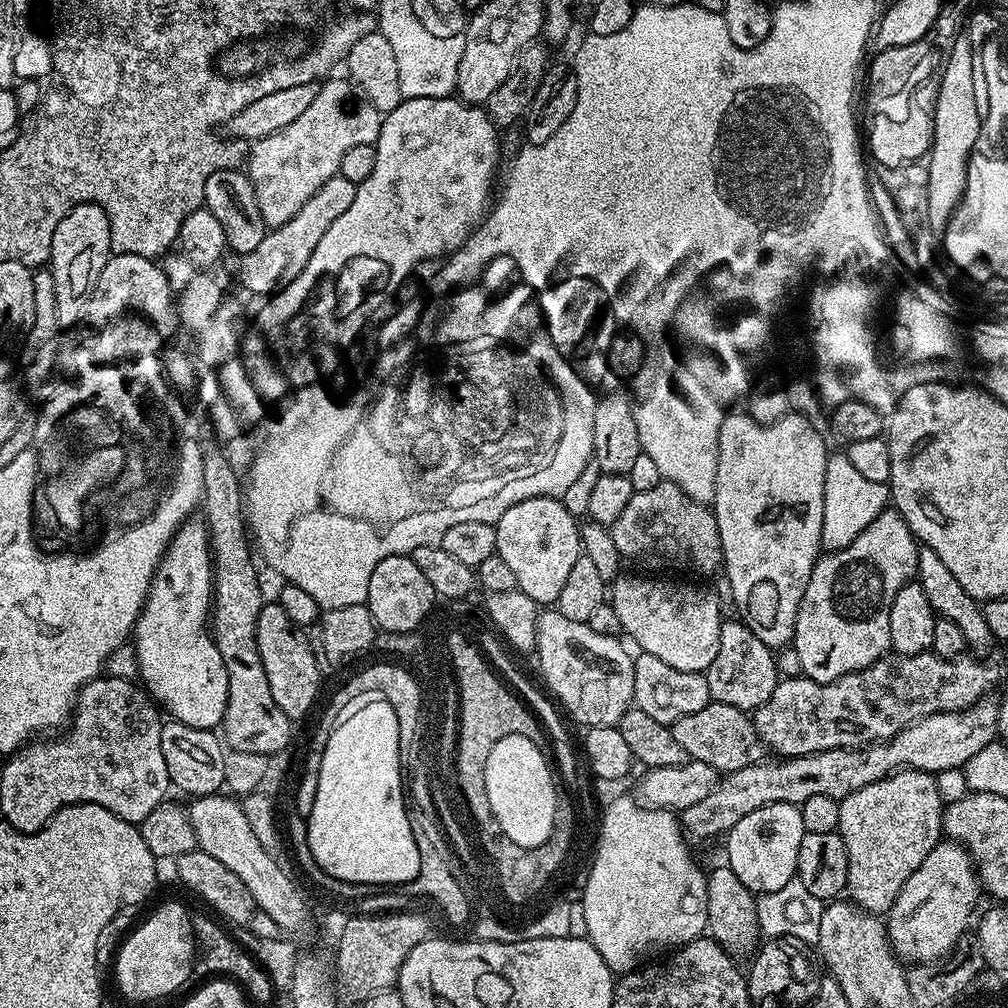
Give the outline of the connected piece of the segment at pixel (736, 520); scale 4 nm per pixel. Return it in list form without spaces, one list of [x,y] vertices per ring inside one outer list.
[[[733,410],[729,412],[728,417],[722,422],[722,430],[718,434],[718,478],[716,479],[716,498],[714,501],[714,511],[716,513],[716,521],[718,522],[718,530],[720,531],[720,541],[722,542],[722,550],[724,551],[724,562],[722,565],[723,575],[730,582],[730,590],[732,591],[731,603],[736,604],[739,619],[743,620],[744,625],[750,630],[754,630],[754,634],[758,634],[758,638],[762,638],[762,642],[766,642],[766,646],[773,650],[784,650],[793,643],[794,637],[796,635],[796,619],[798,618],[798,606],[802,602],[802,594],[806,594],[806,586],[810,582],[810,574],[814,570],[817,560],[820,559],[822,555],[822,545],[820,539],[822,538],[822,490],[826,486],[826,462],[830,455],[830,447],[828,448],[829,441],[826,439],[824,441],[824,436],[815,428],[814,425],[808,421],[809,417],[807,415],[801,414],[796,410],[789,410],[786,415],[782,418],[778,418],[778,422],[773,424],[759,424],[754,422],[754,418],[748,416],[747,411],[744,410]]]

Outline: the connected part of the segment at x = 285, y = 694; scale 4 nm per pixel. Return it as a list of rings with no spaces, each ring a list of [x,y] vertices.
[[[278,602],[265,603],[258,614],[258,654],[262,654],[262,666],[266,669],[266,682],[270,682],[270,694],[274,694],[274,702],[282,706],[282,714],[300,715],[315,702],[316,655],[312,649],[309,633],[294,622],[290,622],[286,610]]]

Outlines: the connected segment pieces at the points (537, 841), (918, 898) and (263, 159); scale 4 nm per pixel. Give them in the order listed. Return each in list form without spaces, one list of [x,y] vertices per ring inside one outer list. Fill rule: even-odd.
[[[510,734],[502,738],[502,742],[494,742],[490,758],[486,758],[484,800],[487,811],[494,814],[506,837],[520,847],[532,848],[546,843],[555,828],[558,795],[556,784],[552,781],[552,768],[544,755],[545,749],[530,742],[530,738]]]
[[[941,840],[930,850],[930,854],[926,854],[922,866],[918,866],[918,870],[906,878],[906,886],[902,886],[898,898],[886,914],[888,941],[892,944],[892,951],[901,961],[912,964],[930,964],[943,960],[957,943],[965,939],[964,931],[968,928],[968,919],[976,908],[979,896],[982,896],[982,885],[968,851],[955,841]]]
[[[328,78],[317,87],[314,102],[302,110],[299,118],[294,118],[290,126],[282,126],[282,130],[274,130],[274,134],[266,134],[266,138],[255,141],[246,152],[246,171],[252,180],[254,194],[258,194],[258,210],[262,210],[262,218],[269,229],[282,226],[310,202],[310,198],[330,178],[338,175],[342,166],[342,158],[350,146],[375,144],[380,133],[382,114],[370,101],[361,98],[347,79],[332,80]]]

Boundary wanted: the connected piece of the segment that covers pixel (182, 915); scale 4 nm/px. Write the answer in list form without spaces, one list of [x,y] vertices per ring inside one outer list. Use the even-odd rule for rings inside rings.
[[[160,904],[132,933],[128,936],[128,941],[120,948],[120,953],[116,956],[116,984],[120,987],[120,992],[124,996],[129,996],[132,1000],[160,1000],[163,996],[168,996],[171,992],[176,992],[188,979],[192,976],[192,964],[194,968],[194,961],[198,956],[198,945],[196,942],[195,935],[192,930],[192,916],[190,912],[187,912],[180,904]]]

